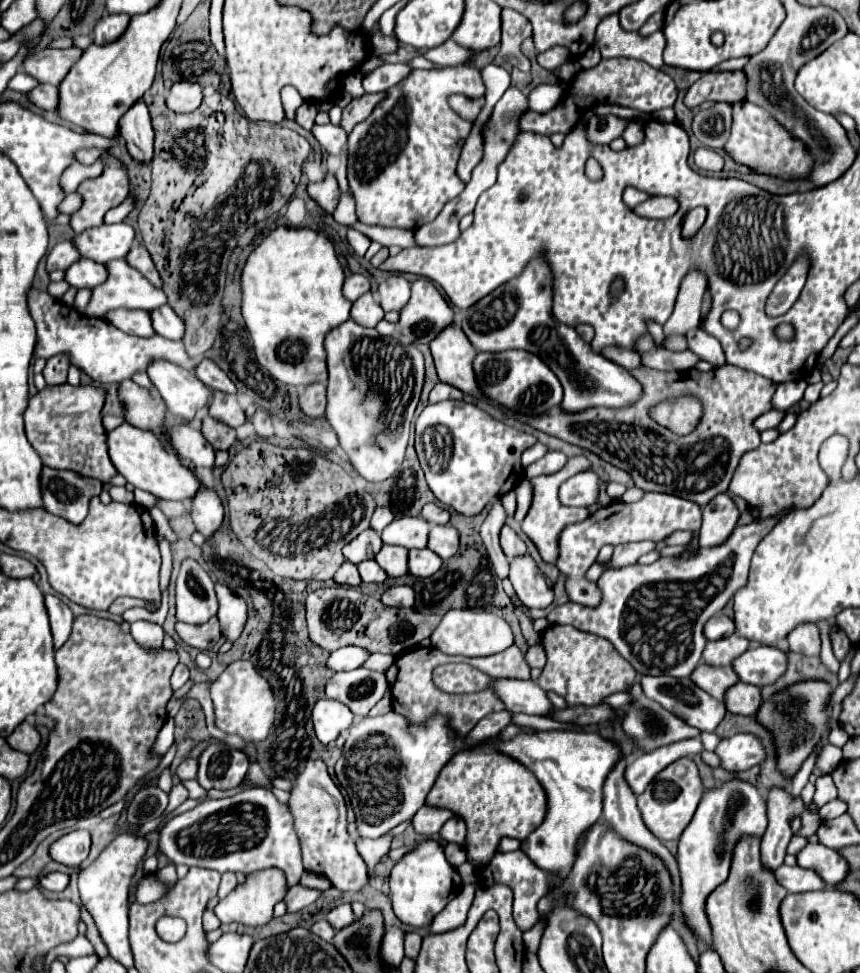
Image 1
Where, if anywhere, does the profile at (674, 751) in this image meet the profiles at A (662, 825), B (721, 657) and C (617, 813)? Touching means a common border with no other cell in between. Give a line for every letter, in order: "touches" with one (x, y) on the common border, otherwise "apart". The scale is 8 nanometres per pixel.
A: touches (664, 769)
B: apart
C: touches (626, 778)

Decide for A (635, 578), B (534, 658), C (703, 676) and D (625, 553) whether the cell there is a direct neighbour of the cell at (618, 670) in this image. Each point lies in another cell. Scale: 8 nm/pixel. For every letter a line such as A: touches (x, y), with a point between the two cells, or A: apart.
A: touches (601, 637)
B: touches (545, 654)
C: apart
D: apart

